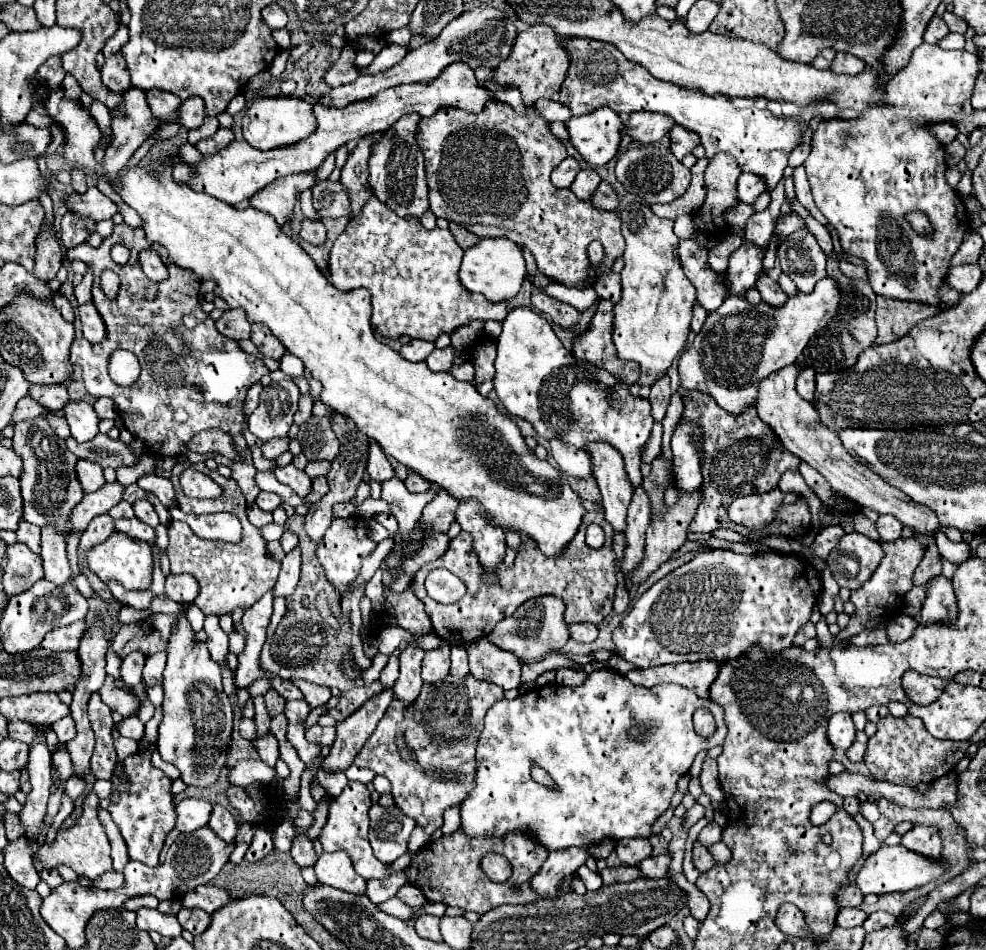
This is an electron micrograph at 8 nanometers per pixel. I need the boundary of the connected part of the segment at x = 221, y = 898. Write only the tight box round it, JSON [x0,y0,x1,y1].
[181,885,233,913]

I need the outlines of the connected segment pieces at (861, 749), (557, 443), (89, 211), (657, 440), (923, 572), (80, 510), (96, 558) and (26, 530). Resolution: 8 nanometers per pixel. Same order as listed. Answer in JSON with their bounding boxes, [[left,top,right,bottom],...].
[[847,731,869,761],[551,439,593,477],[67,187,119,221],[641,423,663,463],[913,543,941,585],[71,481,125,531],[87,531,153,589],[17,519,41,553]]

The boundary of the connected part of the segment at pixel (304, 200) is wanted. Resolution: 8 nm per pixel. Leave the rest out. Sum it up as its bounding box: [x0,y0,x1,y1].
[298,189,321,221]

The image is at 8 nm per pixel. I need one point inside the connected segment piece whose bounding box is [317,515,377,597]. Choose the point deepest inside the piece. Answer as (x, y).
(341, 551)

